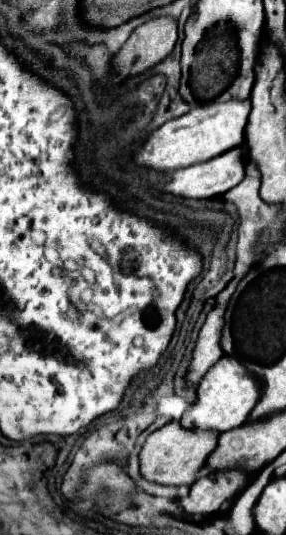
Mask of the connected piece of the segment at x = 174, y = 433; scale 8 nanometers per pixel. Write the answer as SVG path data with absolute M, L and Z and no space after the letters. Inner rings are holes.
M169 422L163 428L149 434L141 452L139 452L139 470L141 476L149 482L165 484L165 486L191 486L195 482L195 474L203 468L203 462L215 450L217 434L183 430L179 422Z

